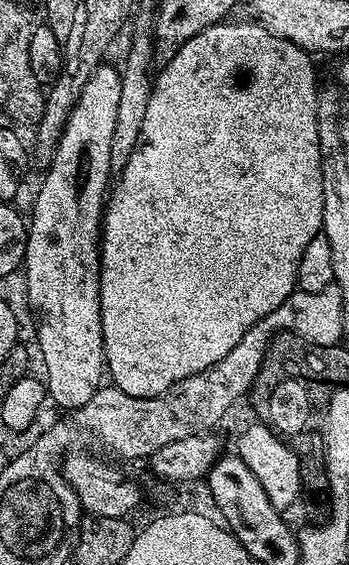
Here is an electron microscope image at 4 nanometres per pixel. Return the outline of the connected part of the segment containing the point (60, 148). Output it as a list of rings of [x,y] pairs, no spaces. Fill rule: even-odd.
[[[101,66],[94,70],[90,82],[82,86],[82,94],[70,114],[70,118],[64,127],[62,138],[56,147],[56,153],[52,159],[52,165],[43,173],[44,181],[40,184],[40,193],[36,196],[36,201],[32,204],[32,218],[27,221],[28,241],[26,242],[25,258],[22,265],[22,275],[24,274],[24,284],[28,287],[28,300],[32,303],[34,311],[40,315],[40,329],[36,332],[36,340],[40,343],[40,356],[44,359],[44,372],[47,387],[50,389],[50,400],[57,409],[69,408],[75,410],[86,406],[90,398],[102,386],[100,379],[106,376],[106,361],[104,359],[104,335],[102,334],[102,318],[100,317],[100,230],[102,227],[102,217],[104,214],[104,205],[106,203],[106,193],[110,188],[110,179],[113,175],[110,166],[110,138],[114,135],[114,117],[118,115],[118,98],[122,95],[122,82],[120,81],[120,72],[117,69]]]

